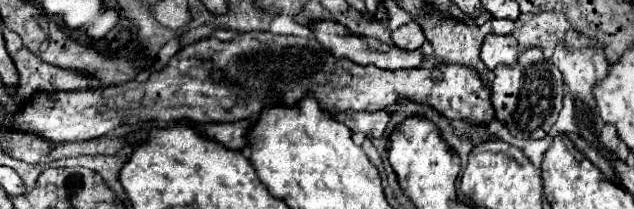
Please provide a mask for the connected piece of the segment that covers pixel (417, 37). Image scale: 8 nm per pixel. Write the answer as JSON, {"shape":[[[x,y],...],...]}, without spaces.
{"shape":[[[410,21],[406,25],[400,25],[396,31],[392,31],[392,41],[400,49],[418,49],[426,41],[422,27],[416,21]]]}

